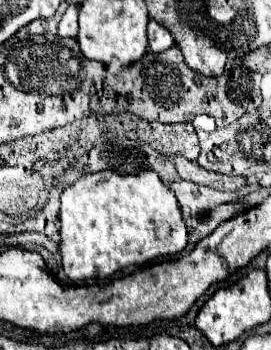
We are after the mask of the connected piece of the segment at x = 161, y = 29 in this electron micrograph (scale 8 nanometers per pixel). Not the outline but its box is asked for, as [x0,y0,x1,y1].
[148,19,174,53]

